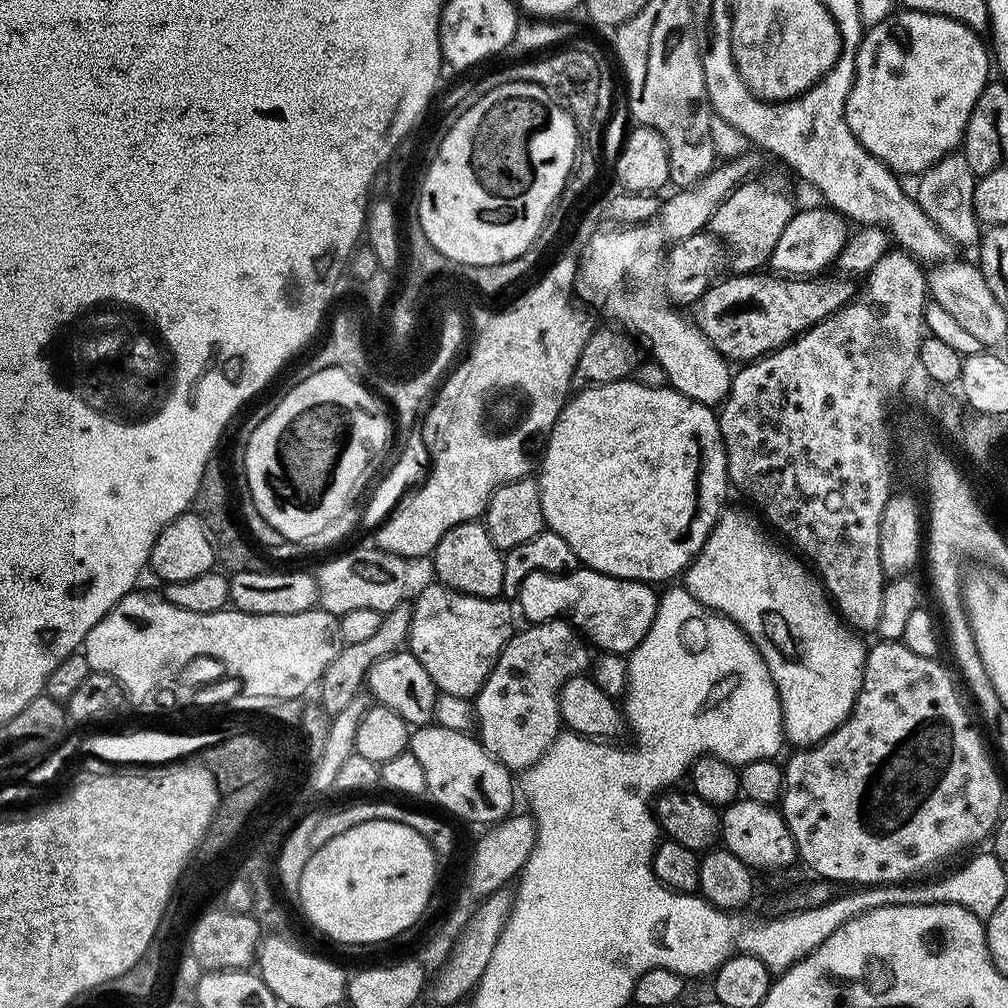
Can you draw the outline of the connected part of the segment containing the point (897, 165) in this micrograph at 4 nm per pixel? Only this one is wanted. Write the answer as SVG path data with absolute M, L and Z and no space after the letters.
M900 10L895 14L888 15L884 21L871 25L867 29L864 41L860 44L860 49L854 52L856 57L856 77L852 83L852 89L846 102L846 118L850 130L858 138L858 142L865 148L871 156L877 156L886 167L891 168L897 174L915 177L921 172L927 171L942 159L943 156L951 156L961 147L964 131L968 125L970 114L974 110L974 102L982 94L986 83L986 77L980 72L975 72L972 68L964 68L964 44L972 44L978 36L977 29L967 28L961 20L951 20L949 16L939 16L933 12L914 12L911 10Z

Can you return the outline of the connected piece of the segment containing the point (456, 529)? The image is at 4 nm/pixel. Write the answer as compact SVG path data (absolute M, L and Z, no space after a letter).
M468 520L465 524L459 524L448 530L433 550L430 563L432 563L433 570L436 571L435 579L448 588L491 600L504 596L504 552L494 546L494 542L483 523Z

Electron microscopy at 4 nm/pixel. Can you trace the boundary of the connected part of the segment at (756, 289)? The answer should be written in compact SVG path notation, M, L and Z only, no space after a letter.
M732 274L729 280L720 278L706 290L703 298L694 305L694 323L700 333L724 355L729 362L751 362L776 352L782 345L795 340L801 332L807 332L820 321L839 312L845 304L855 299L851 279L824 280L825 278L785 278L779 274Z

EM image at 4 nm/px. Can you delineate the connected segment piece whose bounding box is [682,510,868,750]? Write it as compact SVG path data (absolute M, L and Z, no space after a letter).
M731 510L721 512L720 521L708 535L704 548L683 573L682 584L699 604L720 613L727 620L733 620L748 635L748 641L766 662L780 696L780 713L784 716L787 743L807 750L814 744L821 744L852 715L864 682L868 648L860 641L863 640L861 633L849 626L836 611L832 597L825 592L813 569L783 543L772 544L765 525L755 515L752 516Z

